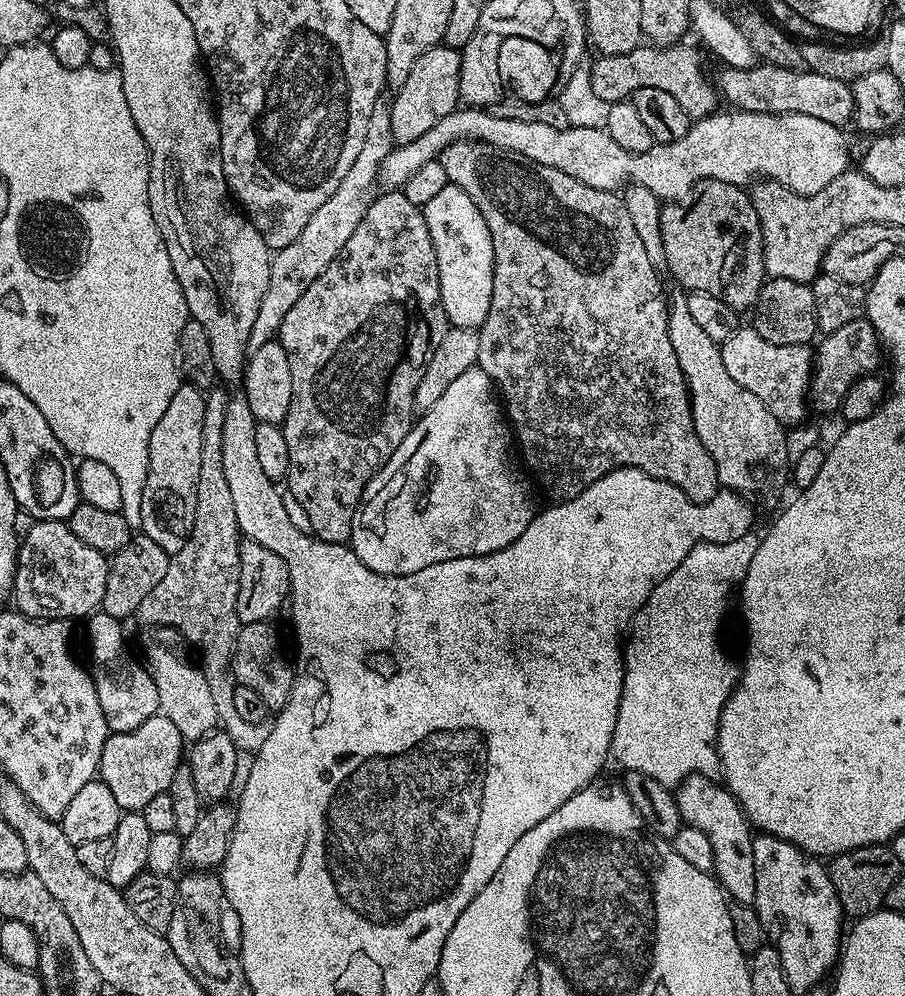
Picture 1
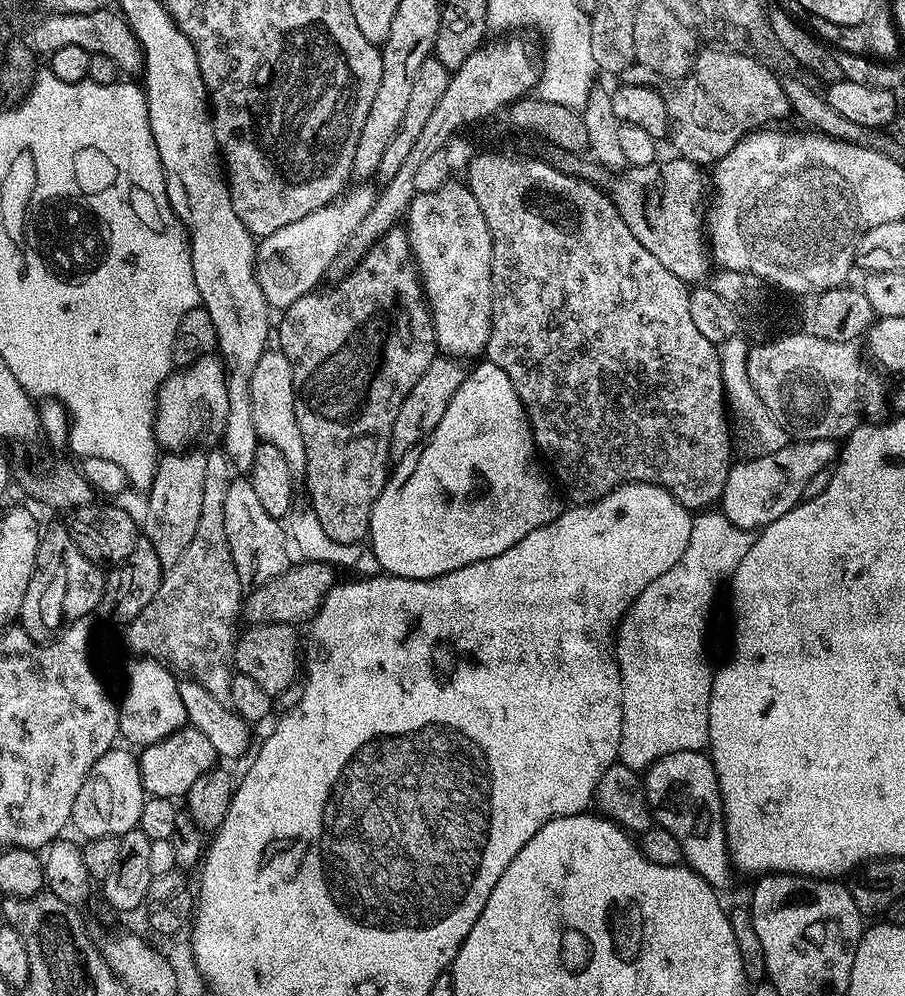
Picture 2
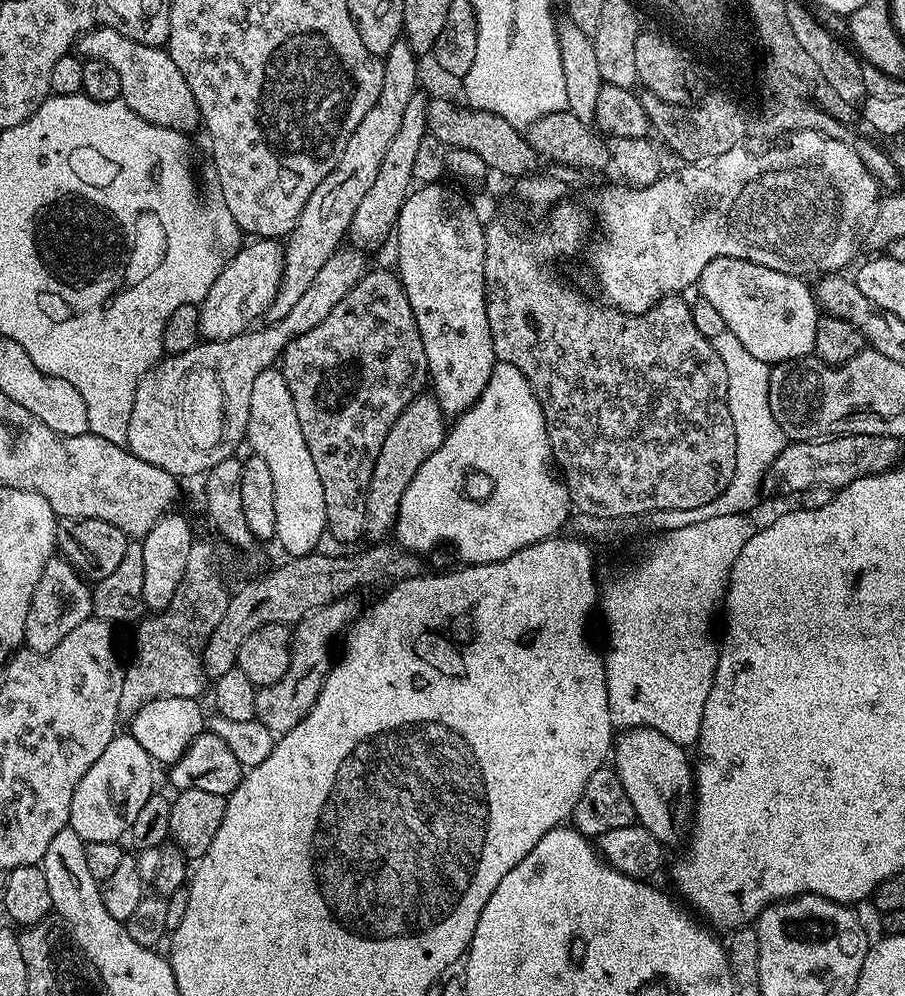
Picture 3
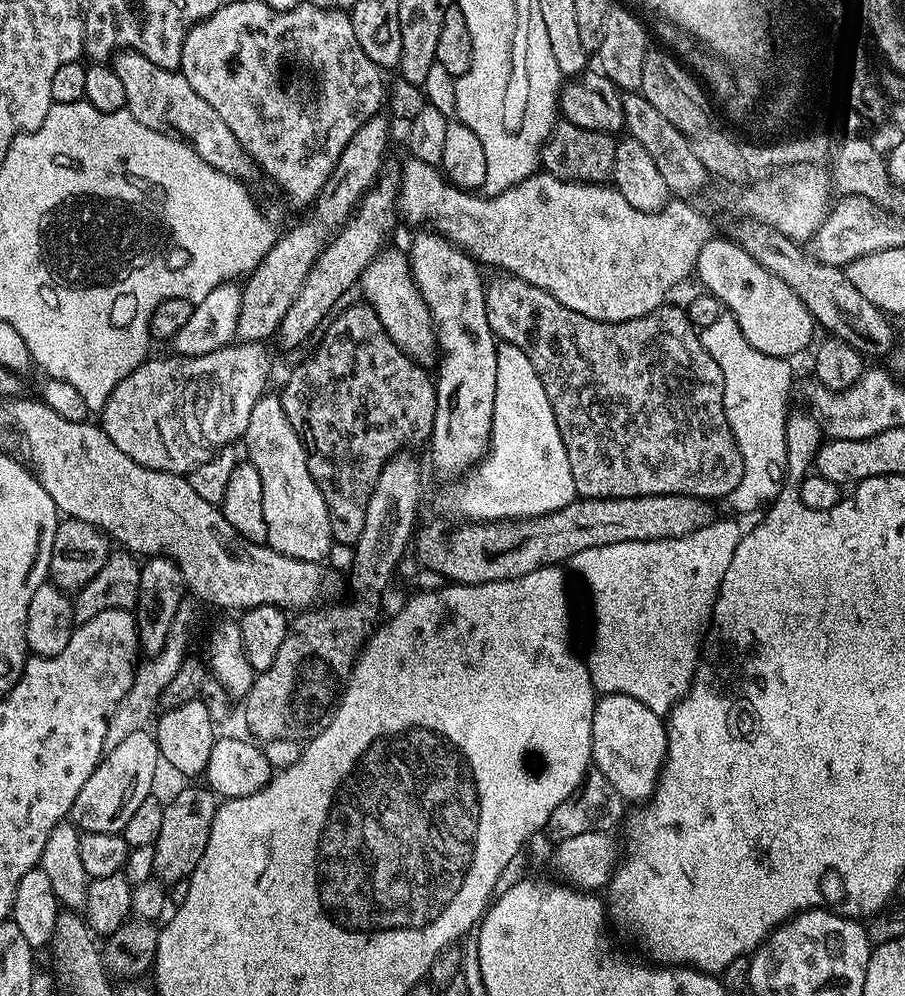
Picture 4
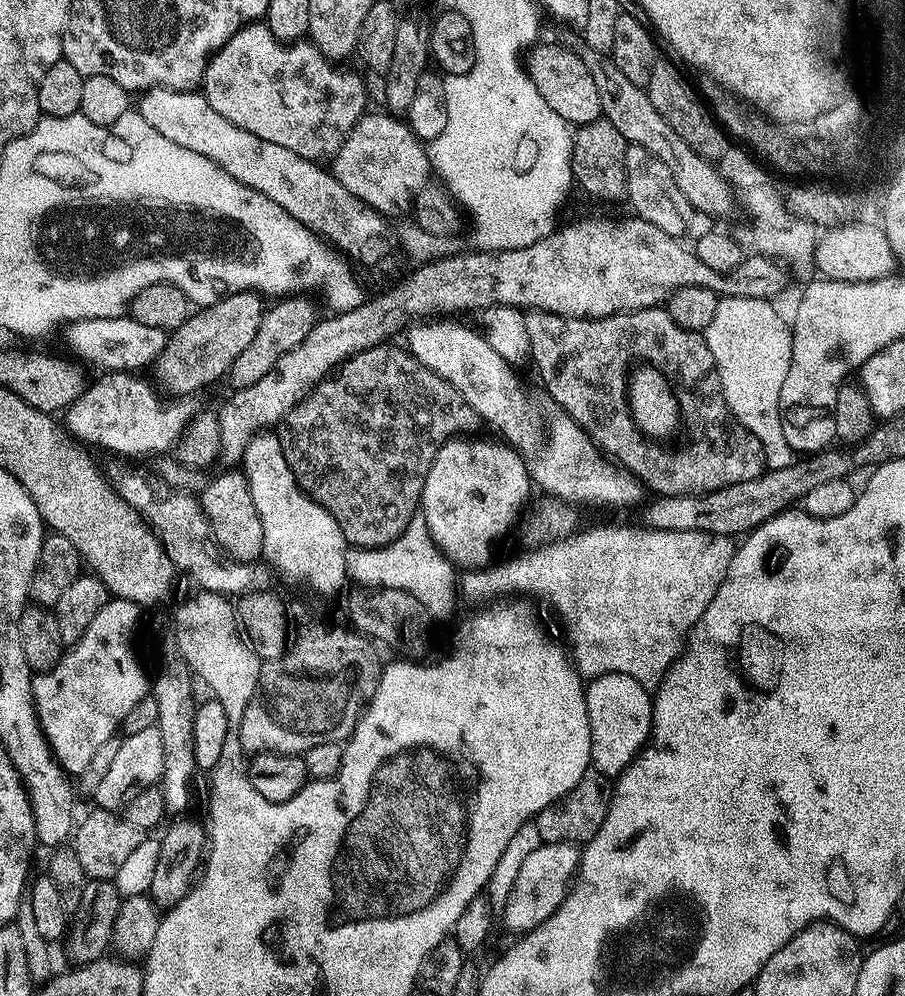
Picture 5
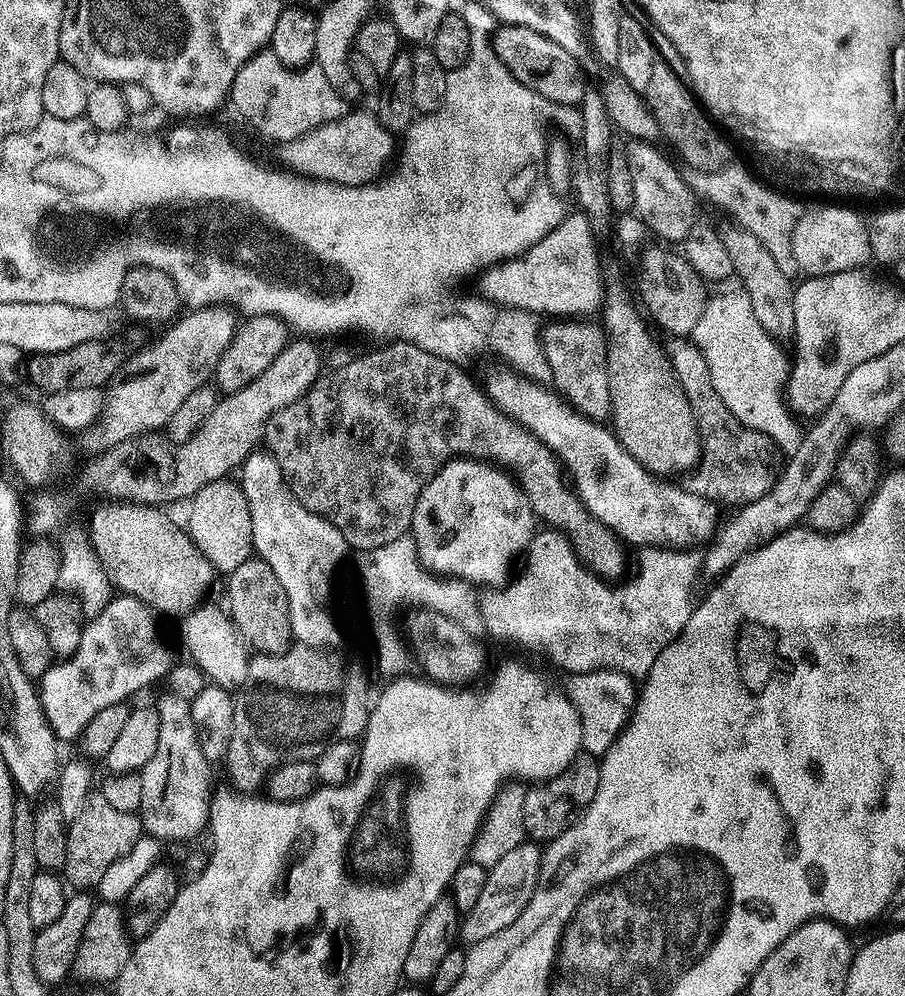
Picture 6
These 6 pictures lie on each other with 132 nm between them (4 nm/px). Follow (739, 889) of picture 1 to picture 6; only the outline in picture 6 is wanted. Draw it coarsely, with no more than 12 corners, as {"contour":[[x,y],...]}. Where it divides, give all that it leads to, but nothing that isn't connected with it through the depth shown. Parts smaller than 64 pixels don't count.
{"contour":[[573,672],[562,691],[580,747],[603,757],[636,705],[633,677]]}

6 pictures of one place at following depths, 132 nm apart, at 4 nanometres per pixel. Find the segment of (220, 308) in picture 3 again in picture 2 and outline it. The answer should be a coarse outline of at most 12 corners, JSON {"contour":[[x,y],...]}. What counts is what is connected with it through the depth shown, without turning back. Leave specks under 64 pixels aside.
{"contour":[[356,188],[259,241],[269,309],[321,287],[370,212]]}

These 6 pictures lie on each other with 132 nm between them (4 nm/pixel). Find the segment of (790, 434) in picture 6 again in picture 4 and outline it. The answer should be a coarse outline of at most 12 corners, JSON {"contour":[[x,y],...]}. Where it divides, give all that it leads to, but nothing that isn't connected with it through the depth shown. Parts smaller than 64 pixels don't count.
{"contour":[[731,314],[700,332],[722,370],[742,482],[759,513],[786,484],[791,363]]}

